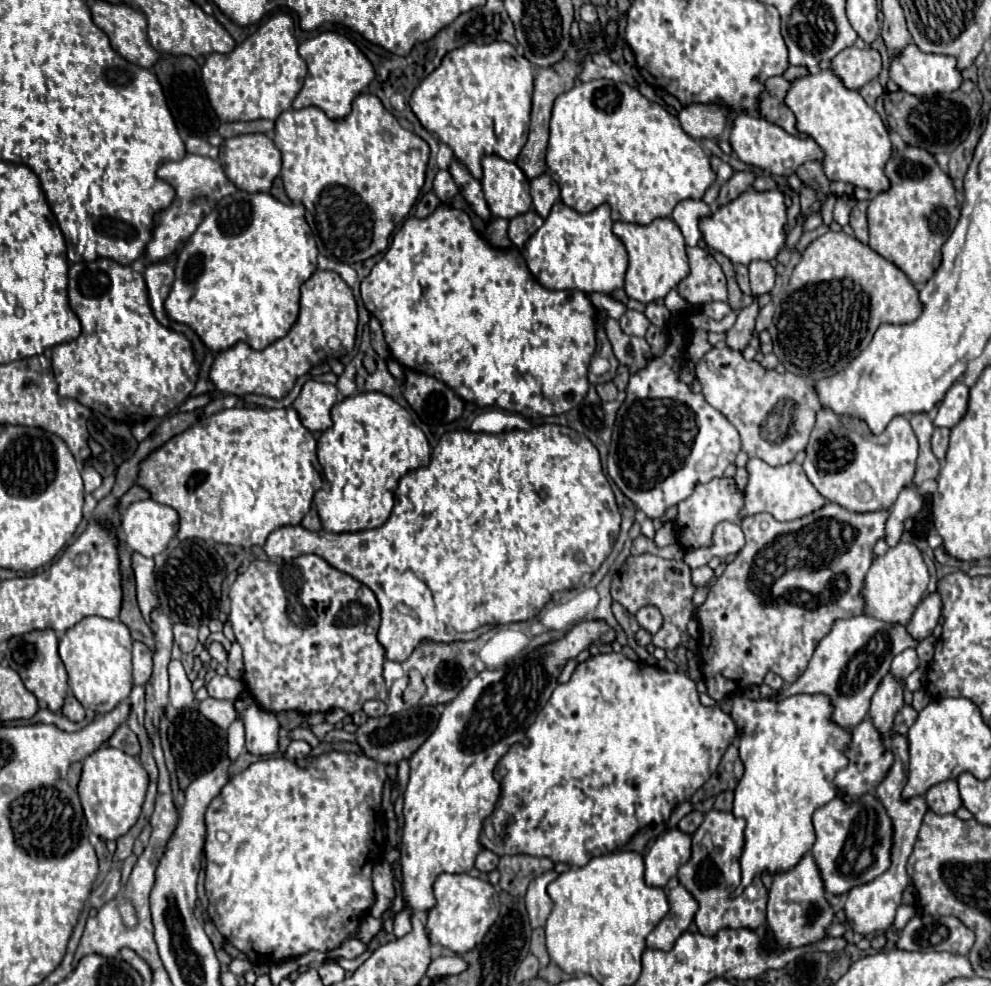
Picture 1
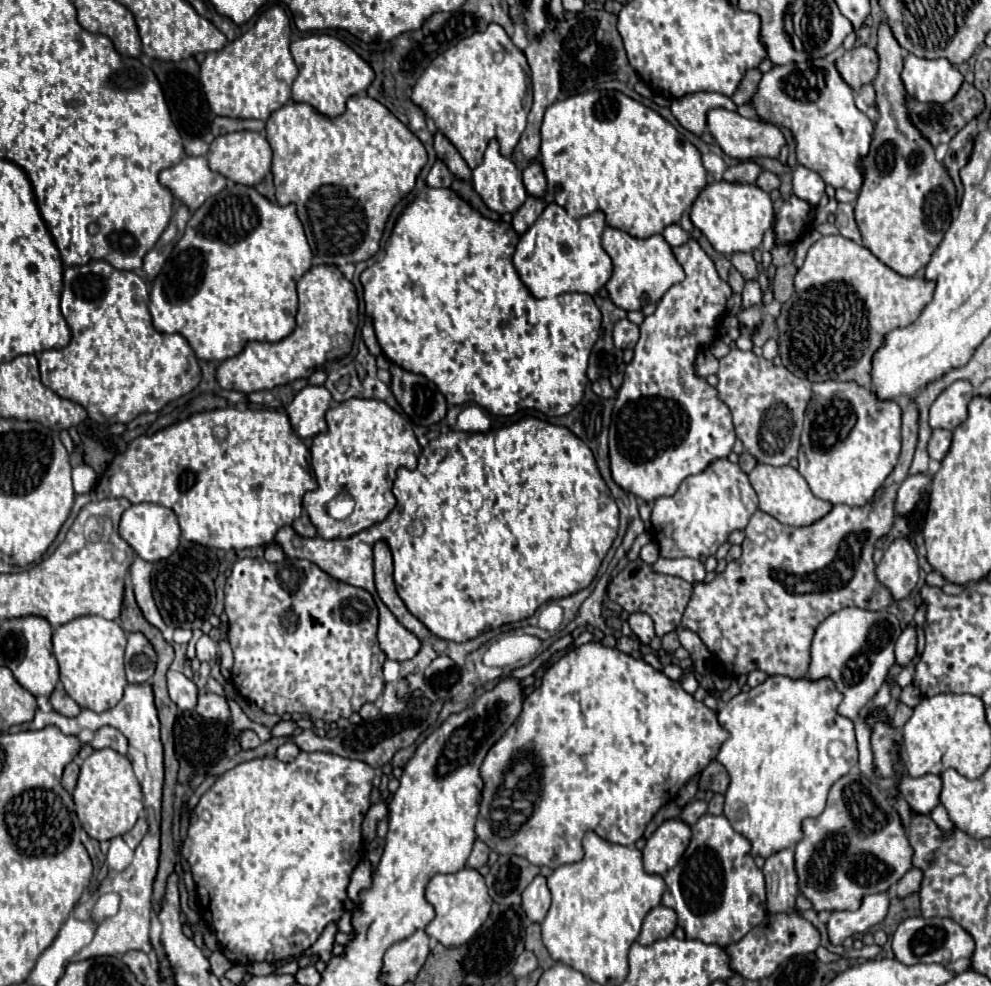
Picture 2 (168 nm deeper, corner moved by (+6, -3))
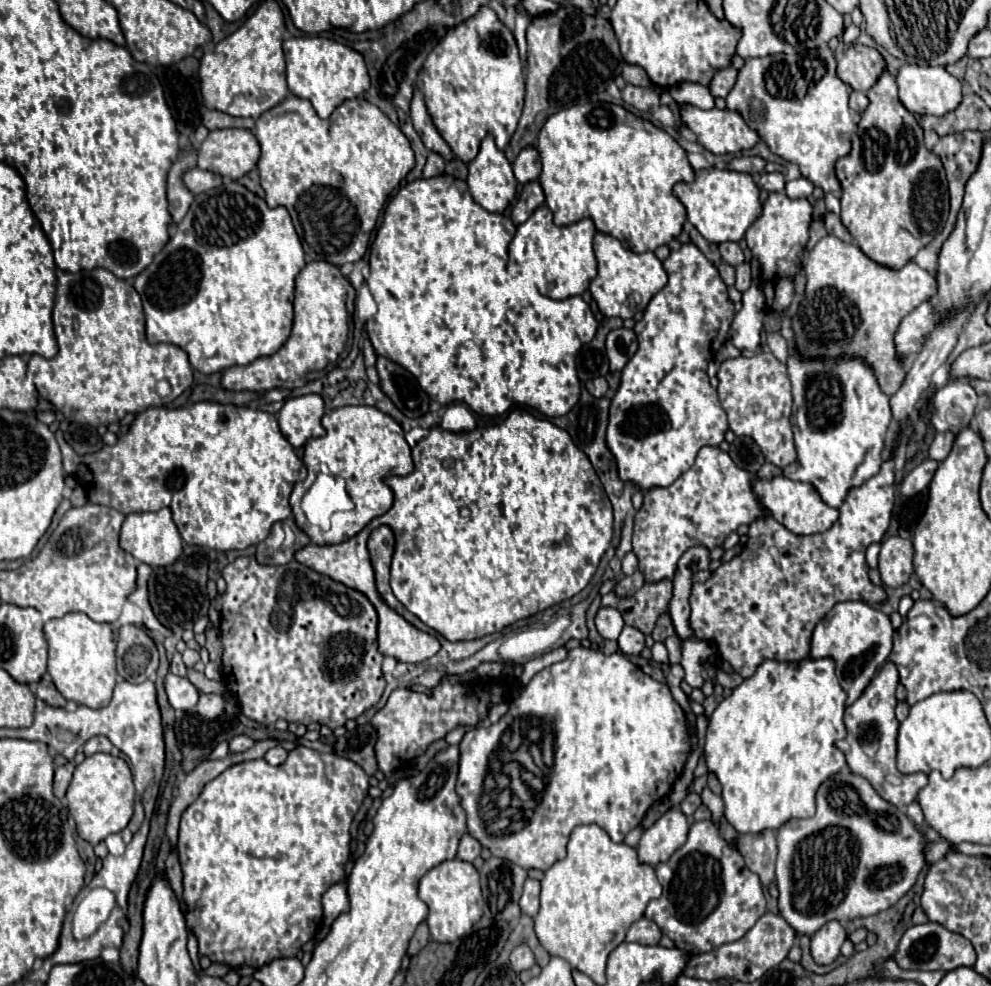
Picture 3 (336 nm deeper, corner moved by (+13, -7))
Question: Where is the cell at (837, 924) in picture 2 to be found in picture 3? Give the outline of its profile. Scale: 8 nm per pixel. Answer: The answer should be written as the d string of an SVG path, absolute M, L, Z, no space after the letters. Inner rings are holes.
M838 921L826 923L810 937L810 953L818 965L830 965L838 959L840 947L846 939L846 929Z

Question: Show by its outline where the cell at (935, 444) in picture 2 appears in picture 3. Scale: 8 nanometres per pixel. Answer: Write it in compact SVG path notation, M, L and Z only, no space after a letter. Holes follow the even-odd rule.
M944 431L944 433L936 433L932 445L930 445L930 451L928 451L928 457L934 459L934 461L944 461L952 449L952 443L956 439L956 433L952 431Z

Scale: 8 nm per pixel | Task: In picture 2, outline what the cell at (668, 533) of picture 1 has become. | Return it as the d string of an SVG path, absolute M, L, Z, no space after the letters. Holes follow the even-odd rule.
M649 541L647 545L643 545L639 557L643 561L647 561L647 563L655 563L659 559L659 547L657 547L657 543L655 541Z

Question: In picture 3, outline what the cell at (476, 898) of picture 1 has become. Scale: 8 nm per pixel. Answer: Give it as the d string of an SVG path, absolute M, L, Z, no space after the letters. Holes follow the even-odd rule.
M458 857L442 861L434 869L430 869L420 879L418 895L430 909L430 915L426 919L430 935L440 943L450 943L468 935L472 931L472 925L482 917L482 889L478 871L472 863L466 863Z

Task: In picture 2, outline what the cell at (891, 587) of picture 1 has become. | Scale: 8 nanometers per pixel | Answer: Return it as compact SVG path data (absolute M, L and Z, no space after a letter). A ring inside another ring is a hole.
M895 539L875 569L877 581L889 589L893 603L903 601L917 585L917 553L907 539Z

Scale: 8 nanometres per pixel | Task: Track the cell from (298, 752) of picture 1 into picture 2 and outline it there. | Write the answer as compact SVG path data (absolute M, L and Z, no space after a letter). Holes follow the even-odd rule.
M287 741L287 743L283 743L279 749L277 749L277 759L279 761L293 761L297 755L299 755L299 747L295 745L295 743L291 743L291 741Z

